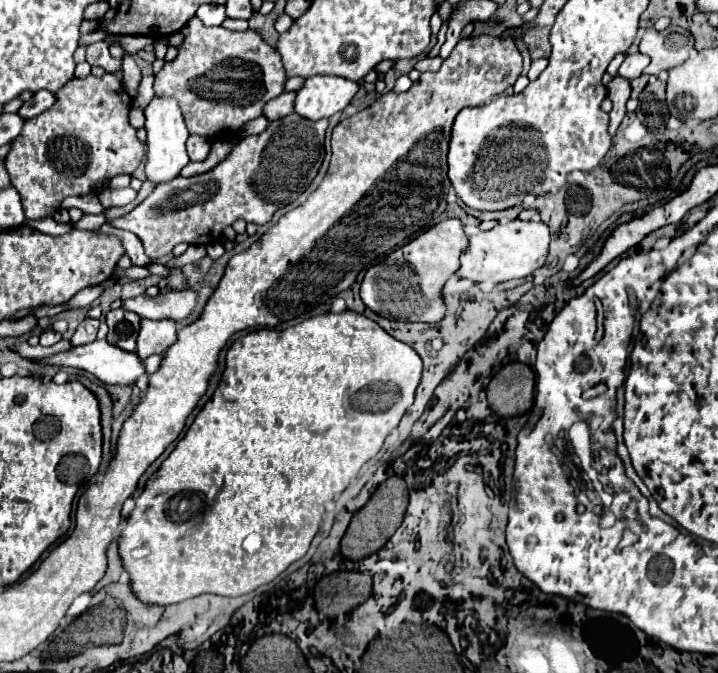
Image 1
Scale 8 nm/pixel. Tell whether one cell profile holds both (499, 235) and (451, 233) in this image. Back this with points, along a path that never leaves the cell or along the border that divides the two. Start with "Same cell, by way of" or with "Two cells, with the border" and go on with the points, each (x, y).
Two cells, with the border (454, 276), (457, 272), (457, 269), (460, 267), (460, 256), (462, 255), (462, 252), (464, 252), (464, 250), (468, 248), (468, 237)

